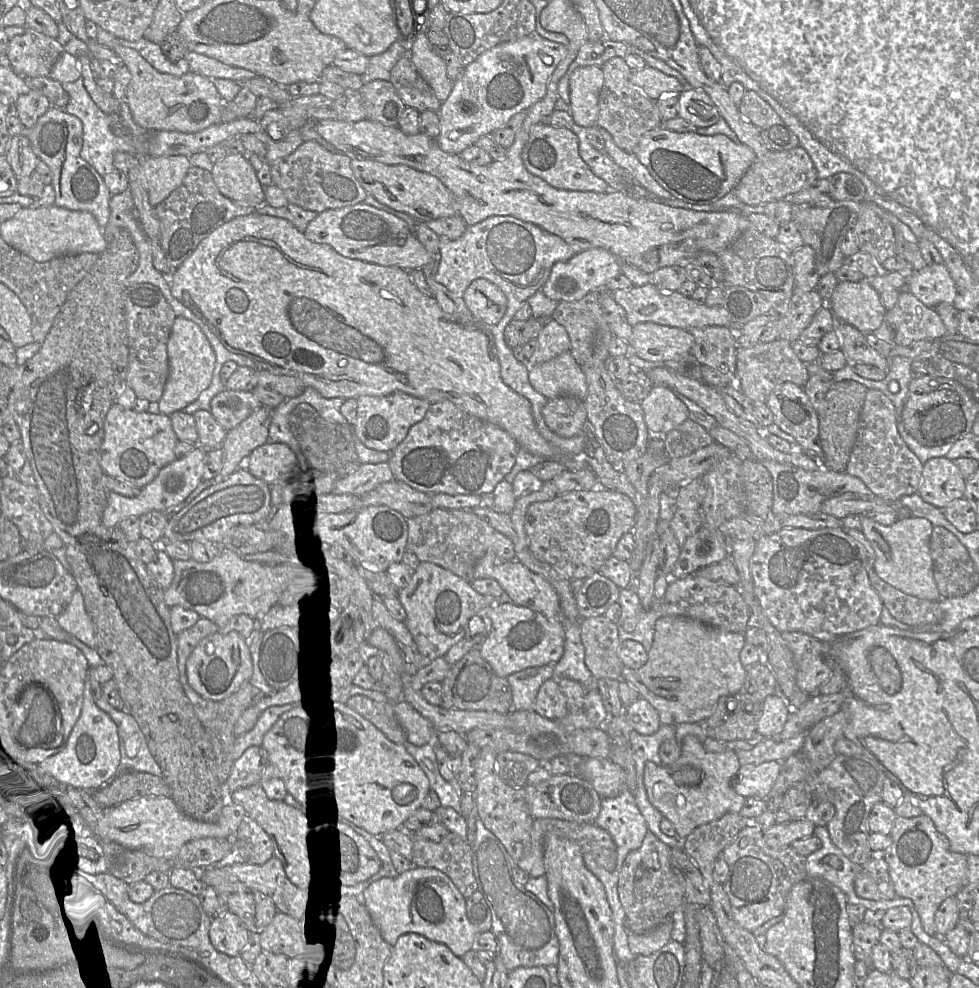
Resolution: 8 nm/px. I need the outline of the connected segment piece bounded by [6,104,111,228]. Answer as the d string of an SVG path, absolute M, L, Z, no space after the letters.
M12 104L12 111L6 122L11 137L14 135L26 136L30 140L31 148L37 157L51 169L51 184L55 189L54 205L70 210L90 212L96 218L99 226L104 228L110 218L111 192L103 177L80 156L83 146L82 121L64 109L51 105L38 118L36 124L28 128L21 123L14 111L14 104Z

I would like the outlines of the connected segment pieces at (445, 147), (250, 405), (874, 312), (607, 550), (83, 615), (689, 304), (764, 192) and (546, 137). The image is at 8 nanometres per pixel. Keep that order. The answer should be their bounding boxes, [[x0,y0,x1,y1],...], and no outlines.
[[438,31,567,155],[209,388,262,431],[826,280,887,334],[524,488,636,581],[56,589,96,650],[611,283,731,330],[737,147,818,205],[522,124,610,191]]

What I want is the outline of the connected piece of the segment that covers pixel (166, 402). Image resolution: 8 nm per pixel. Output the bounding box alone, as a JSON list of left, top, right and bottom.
[158,316,216,415]

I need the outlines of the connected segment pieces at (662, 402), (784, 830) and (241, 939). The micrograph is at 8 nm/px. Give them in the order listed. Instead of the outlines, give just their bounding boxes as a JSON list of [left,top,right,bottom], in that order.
[[640,385,689,438],[763,817,815,848],[209,910,250,956]]

